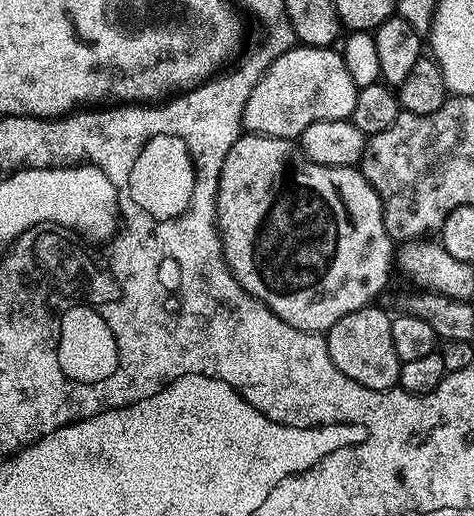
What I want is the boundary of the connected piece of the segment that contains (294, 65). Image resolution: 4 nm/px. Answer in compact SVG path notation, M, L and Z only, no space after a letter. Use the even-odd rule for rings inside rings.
M301 45L272 58L247 99L244 128L268 137L297 139L311 123L352 118L358 88L351 79L351 71L347 71L344 56L335 50Z

